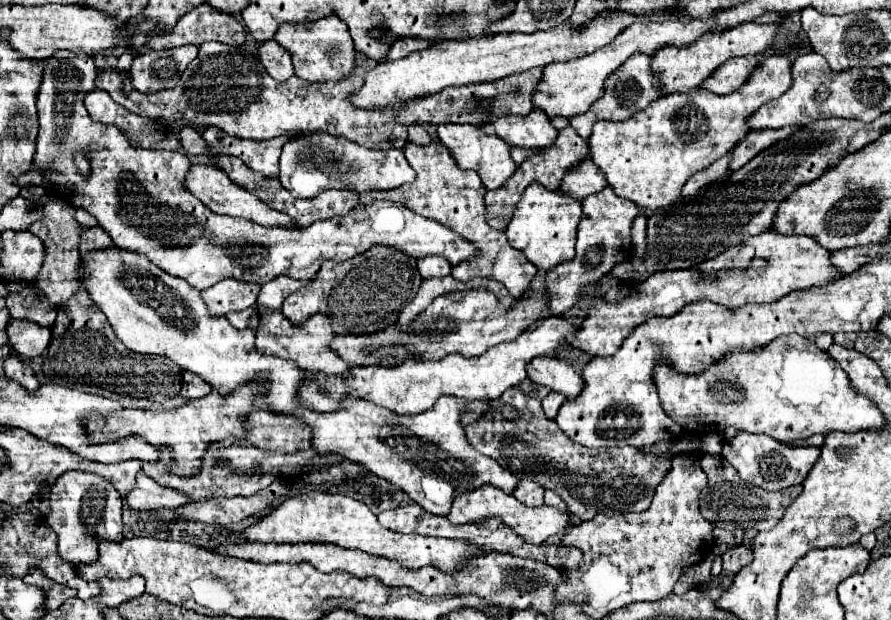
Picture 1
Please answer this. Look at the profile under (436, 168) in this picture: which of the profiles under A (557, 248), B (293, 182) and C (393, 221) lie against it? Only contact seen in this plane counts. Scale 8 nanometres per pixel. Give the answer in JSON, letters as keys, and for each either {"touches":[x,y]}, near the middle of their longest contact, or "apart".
{"A":{"touches":[520,251]},"B":{"touches":[402,184]},"C":{"touches":[433,220]}}

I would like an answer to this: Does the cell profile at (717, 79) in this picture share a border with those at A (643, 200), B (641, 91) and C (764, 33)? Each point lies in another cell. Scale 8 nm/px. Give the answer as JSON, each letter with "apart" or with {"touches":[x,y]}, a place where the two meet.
{"A":{"touches":[734,90]},"B":"apart","C":{"touches":[725,63]}}

